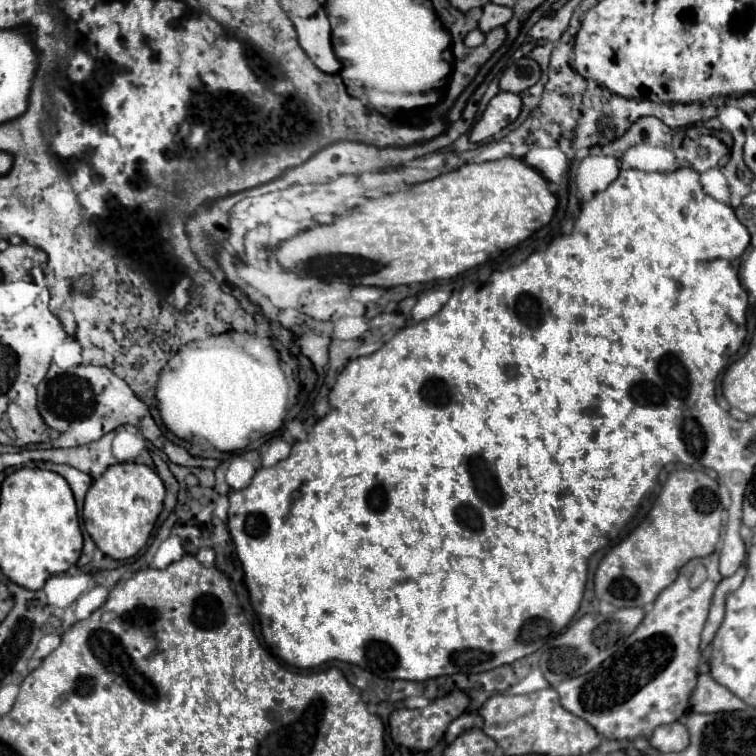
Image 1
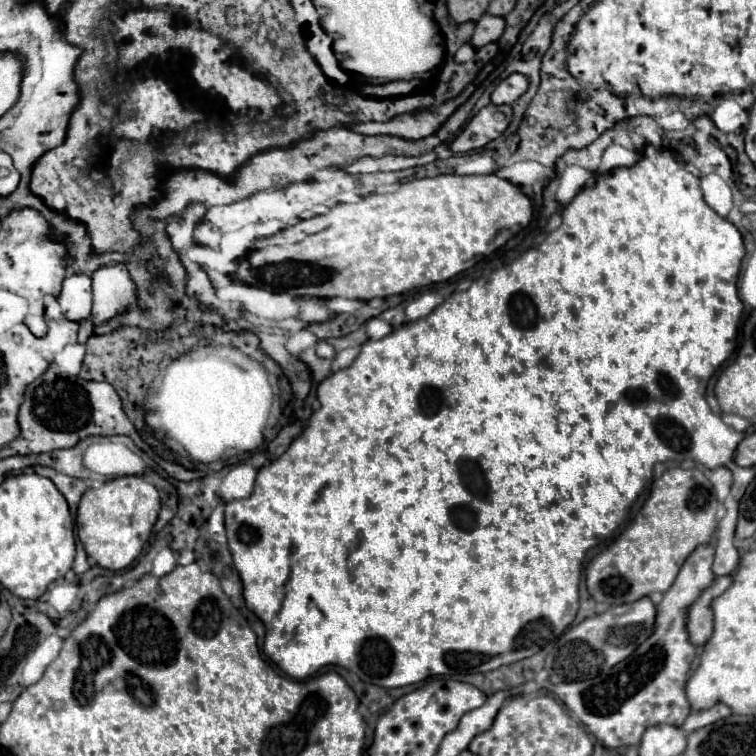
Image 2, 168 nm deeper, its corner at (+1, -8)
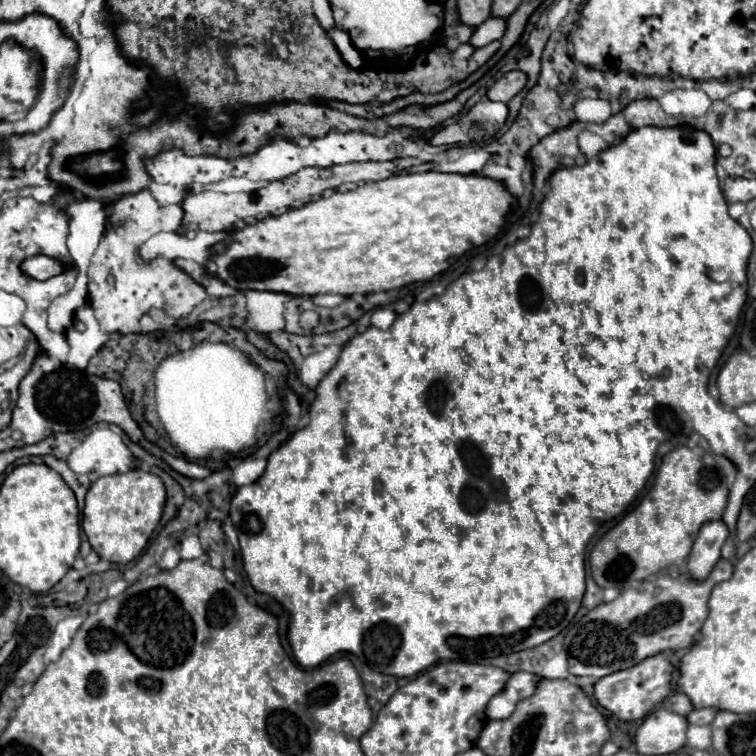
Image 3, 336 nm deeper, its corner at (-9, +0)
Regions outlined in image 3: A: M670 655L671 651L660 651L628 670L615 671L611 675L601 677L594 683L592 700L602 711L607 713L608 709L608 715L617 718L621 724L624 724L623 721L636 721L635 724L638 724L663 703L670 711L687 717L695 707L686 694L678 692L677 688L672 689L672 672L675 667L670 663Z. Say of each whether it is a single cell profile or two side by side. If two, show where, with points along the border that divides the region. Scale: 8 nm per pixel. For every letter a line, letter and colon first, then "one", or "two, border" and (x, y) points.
A: one

